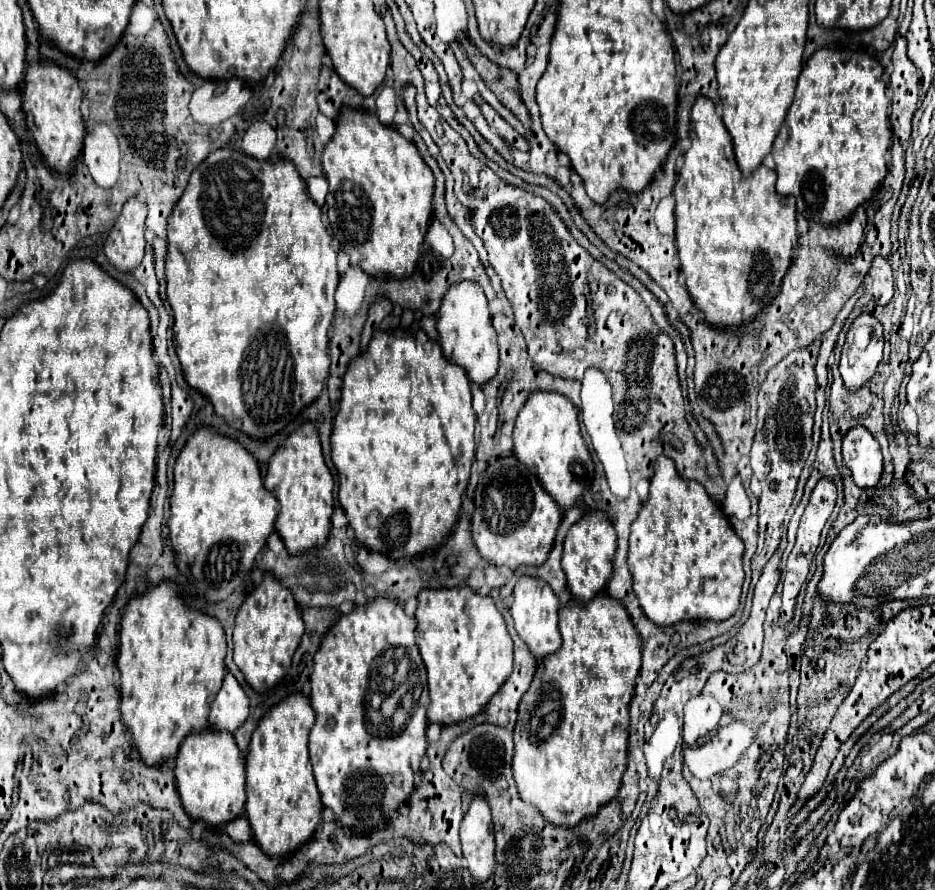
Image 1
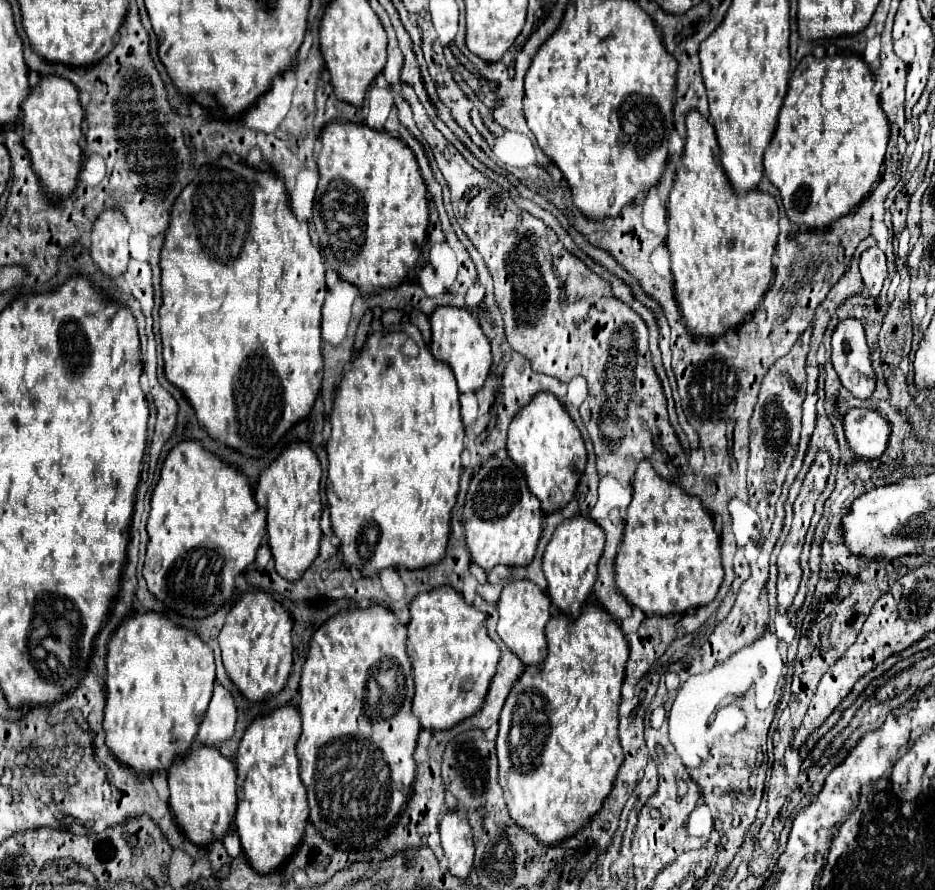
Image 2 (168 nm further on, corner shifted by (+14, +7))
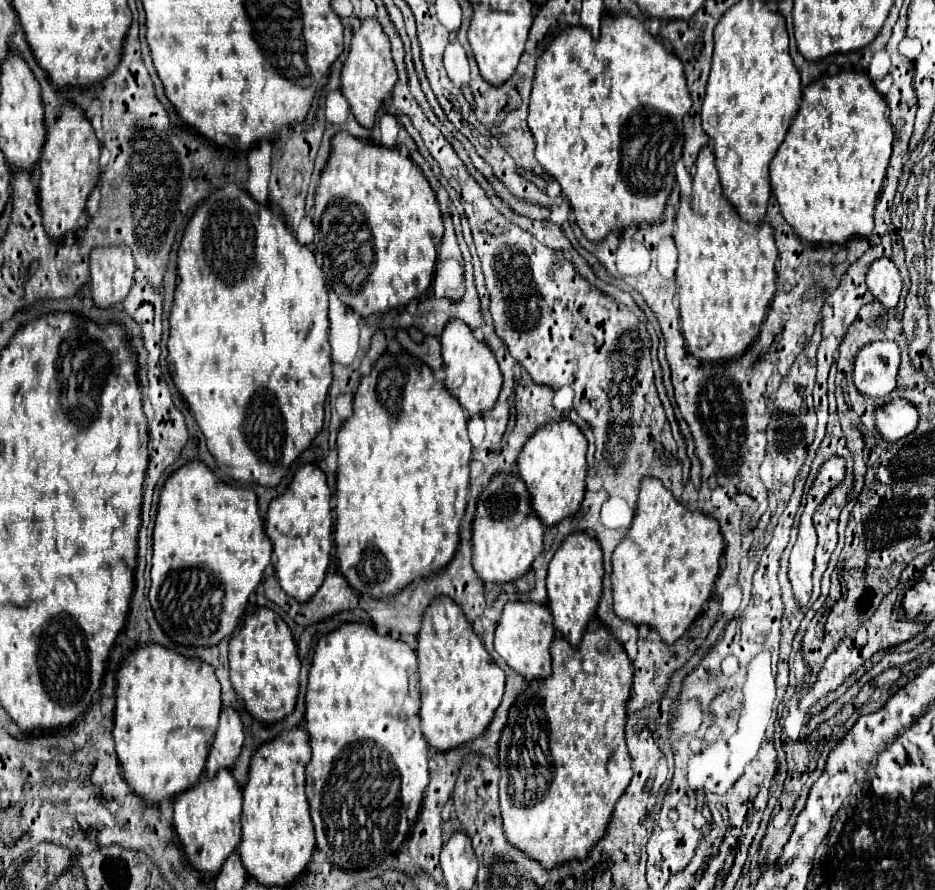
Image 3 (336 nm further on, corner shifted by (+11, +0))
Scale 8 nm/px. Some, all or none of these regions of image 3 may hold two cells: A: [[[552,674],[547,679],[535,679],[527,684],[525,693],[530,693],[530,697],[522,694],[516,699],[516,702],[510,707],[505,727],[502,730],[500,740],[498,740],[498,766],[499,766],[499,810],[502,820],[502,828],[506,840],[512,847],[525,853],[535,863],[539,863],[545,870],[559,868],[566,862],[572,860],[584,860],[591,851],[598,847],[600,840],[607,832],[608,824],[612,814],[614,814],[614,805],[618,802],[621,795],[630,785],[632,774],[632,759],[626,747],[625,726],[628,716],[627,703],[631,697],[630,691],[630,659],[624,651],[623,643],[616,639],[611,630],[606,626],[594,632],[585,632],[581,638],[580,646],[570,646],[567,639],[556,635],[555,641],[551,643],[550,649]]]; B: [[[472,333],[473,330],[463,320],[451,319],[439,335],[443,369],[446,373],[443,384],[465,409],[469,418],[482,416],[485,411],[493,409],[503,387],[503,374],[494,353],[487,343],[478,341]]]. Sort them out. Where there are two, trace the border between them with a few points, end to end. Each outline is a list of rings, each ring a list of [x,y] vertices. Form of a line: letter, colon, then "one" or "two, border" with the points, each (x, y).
A: one
B: one

